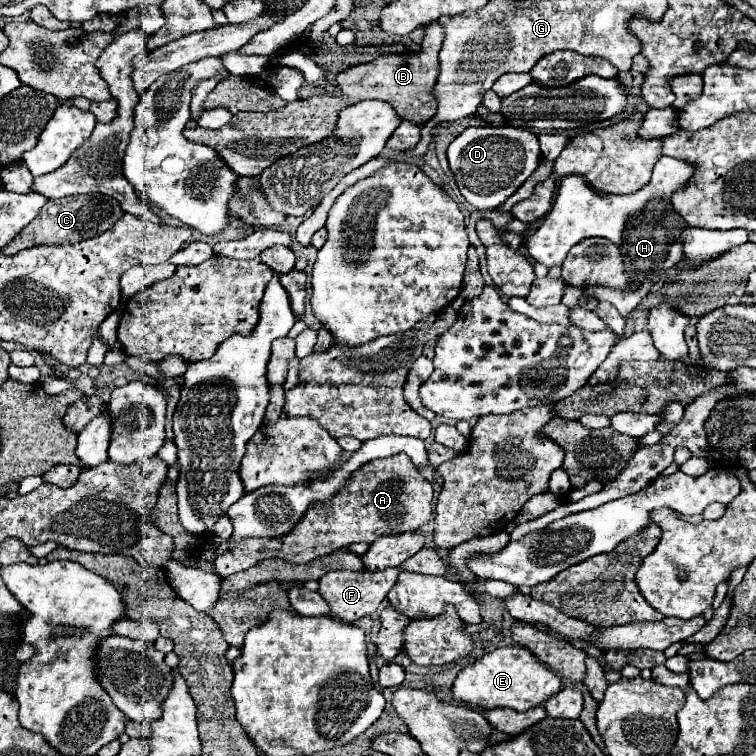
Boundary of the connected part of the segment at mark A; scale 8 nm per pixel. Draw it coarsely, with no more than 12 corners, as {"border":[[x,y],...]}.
{"border":[[406,454],[352,472],[284,540],[236,542],[226,578],[264,558],[306,564],[432,522],[432,484]]}

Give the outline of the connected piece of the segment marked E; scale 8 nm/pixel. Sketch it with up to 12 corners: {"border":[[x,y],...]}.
{"border":[[506,646],[460,670],[452,698],[526,712],[560,692],[528,648]]}

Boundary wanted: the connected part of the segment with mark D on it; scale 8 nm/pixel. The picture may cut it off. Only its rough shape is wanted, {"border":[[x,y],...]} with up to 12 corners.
{"border":[[466,128],[448,146],[462,196],[494,210],[536,170],[536,134]]}

